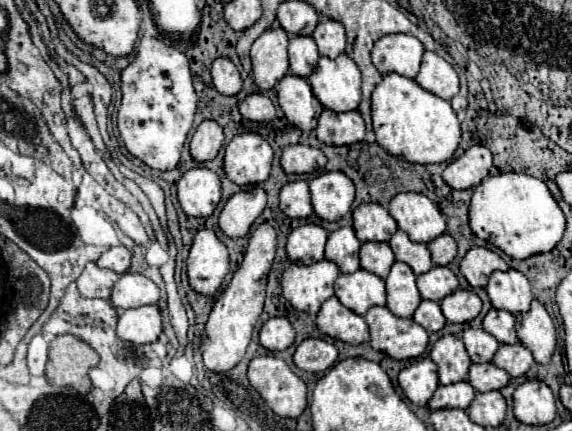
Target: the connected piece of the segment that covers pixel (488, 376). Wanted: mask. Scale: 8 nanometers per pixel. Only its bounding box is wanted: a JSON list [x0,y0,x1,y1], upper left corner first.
[469,362,509,392]

